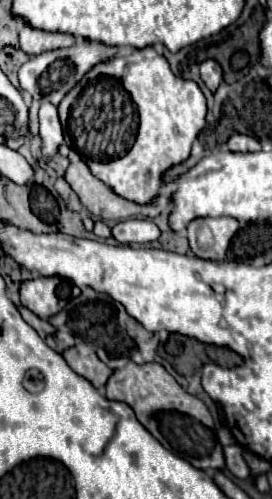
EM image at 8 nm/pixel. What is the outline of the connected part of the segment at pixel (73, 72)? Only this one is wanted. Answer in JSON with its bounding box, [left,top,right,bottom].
[18,37,114,105]

